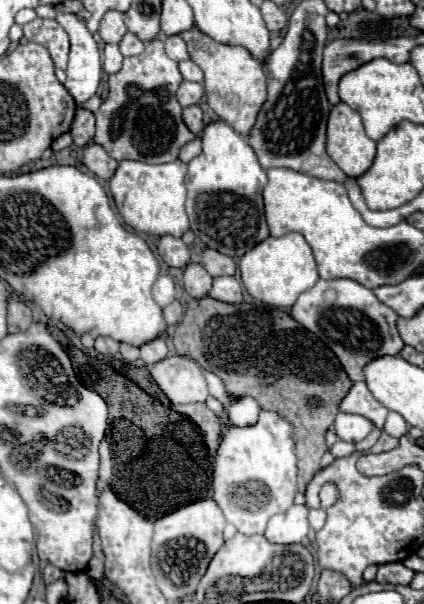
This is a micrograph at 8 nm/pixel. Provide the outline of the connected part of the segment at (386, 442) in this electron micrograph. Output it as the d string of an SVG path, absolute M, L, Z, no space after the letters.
M382 433L382 437L378 439L378 443L370 449L370 453L382 453L382 451L392 451L394 447L398 447L398 439L394 439L394 437L390 437L388 433Z

